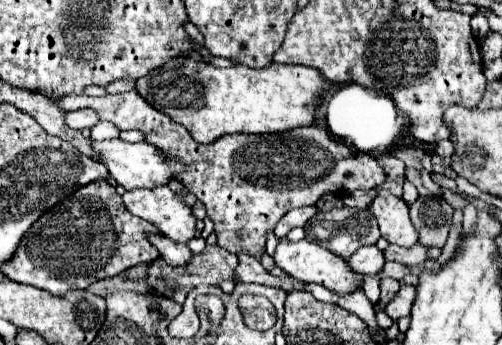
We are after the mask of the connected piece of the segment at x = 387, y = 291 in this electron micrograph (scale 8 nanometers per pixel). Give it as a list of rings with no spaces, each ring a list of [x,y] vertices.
[[[383,278],[381,280],[381,298],[379,298],[379,306],[385,308],[389,304],[389,300],[395,296],[399,288],[399,282],[395,282],[393,278]]]

